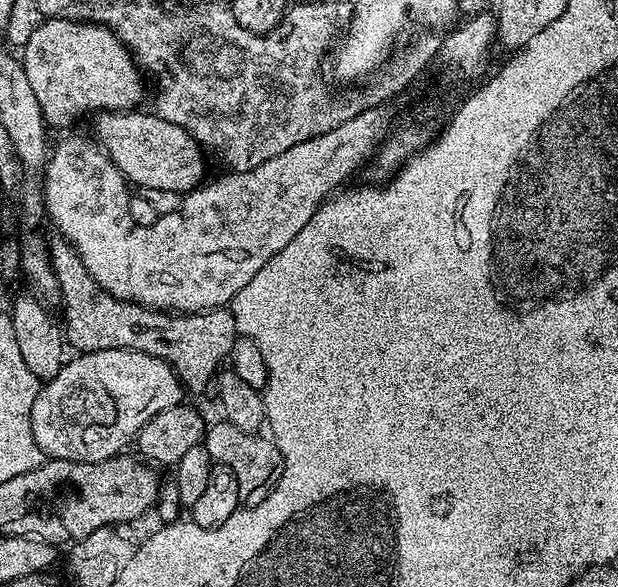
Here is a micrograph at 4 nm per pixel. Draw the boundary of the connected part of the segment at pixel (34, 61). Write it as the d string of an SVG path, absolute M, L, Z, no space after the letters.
M49 17L23 46L20 61L51 129L66 128L86 114L133 111L144 96L144 79L135 57L109 28Z

